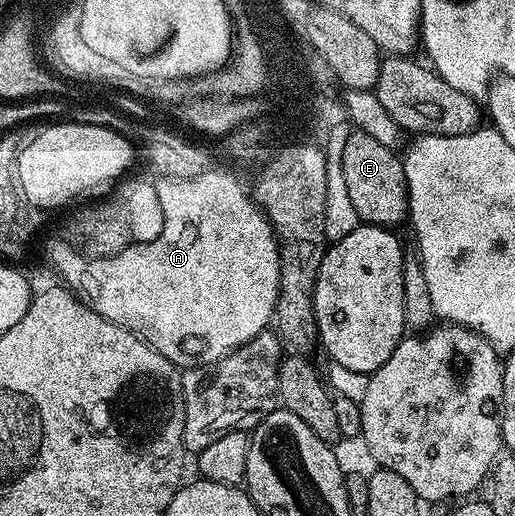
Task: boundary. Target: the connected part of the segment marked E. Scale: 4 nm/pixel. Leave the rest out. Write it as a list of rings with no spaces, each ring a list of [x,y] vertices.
[[[353,131],[353,134],[350,132],[348,136],[345,138],[345,146],[343,147],[343,159],[341,162],[343,163],[343,179],[347,179],[347,189],[349,194],[351,195],[351,199],[357,205],[357,216],[360,218],[362,222],[371,224],[371,225],[384,225],[386,227],[397,227],[397,224],[400,223],[401,217],[403,221],[403,214],[408,210],[409,207],[409,190],[405,185],[405,167],[400,156],[397,157],[395,155],[396,152],[392,148],[384,146],[383,143],[379,143],[379,141],[373,138],[371,135],[360,132]]]

